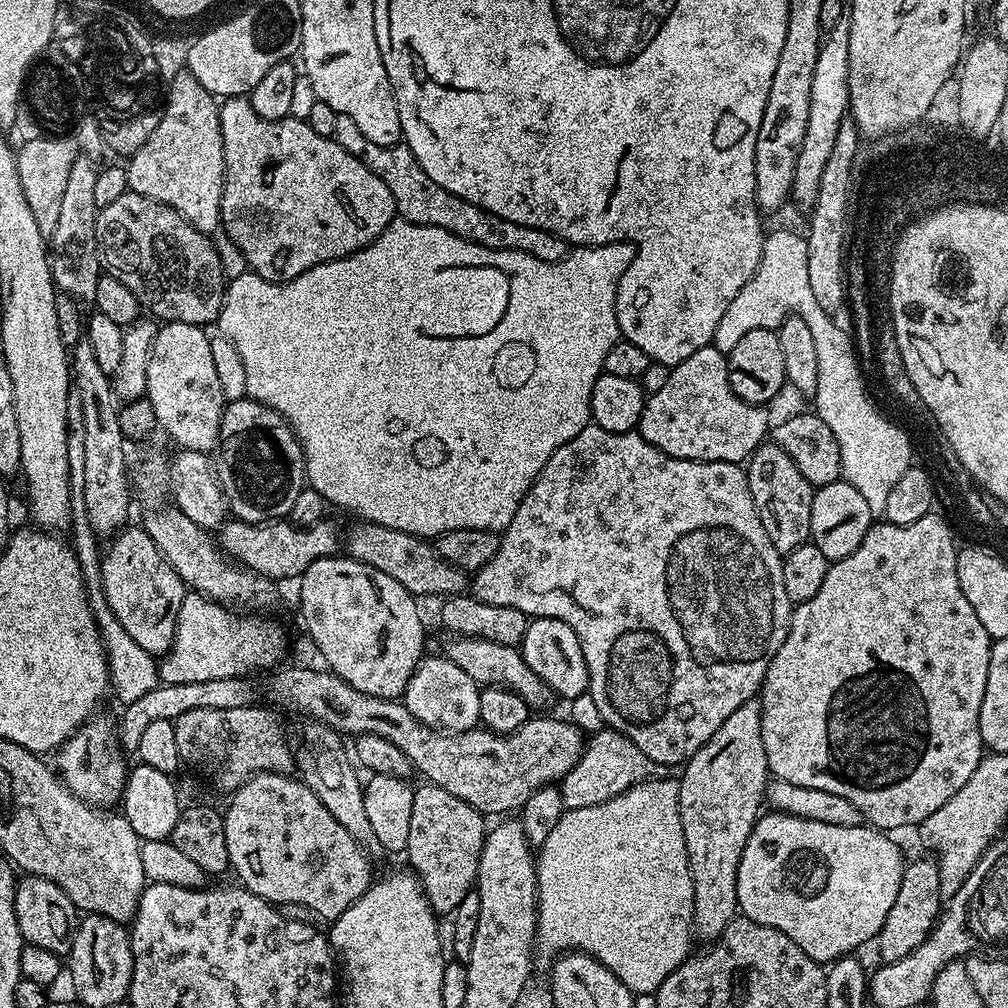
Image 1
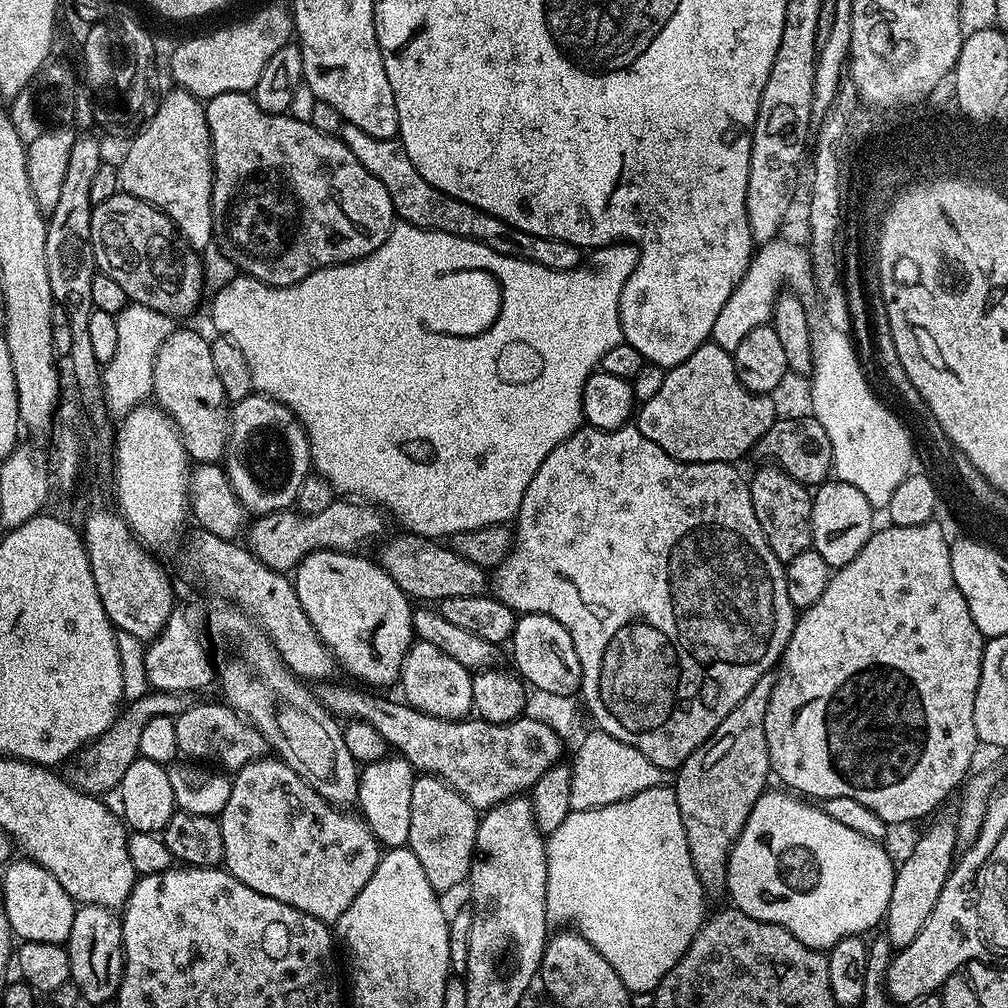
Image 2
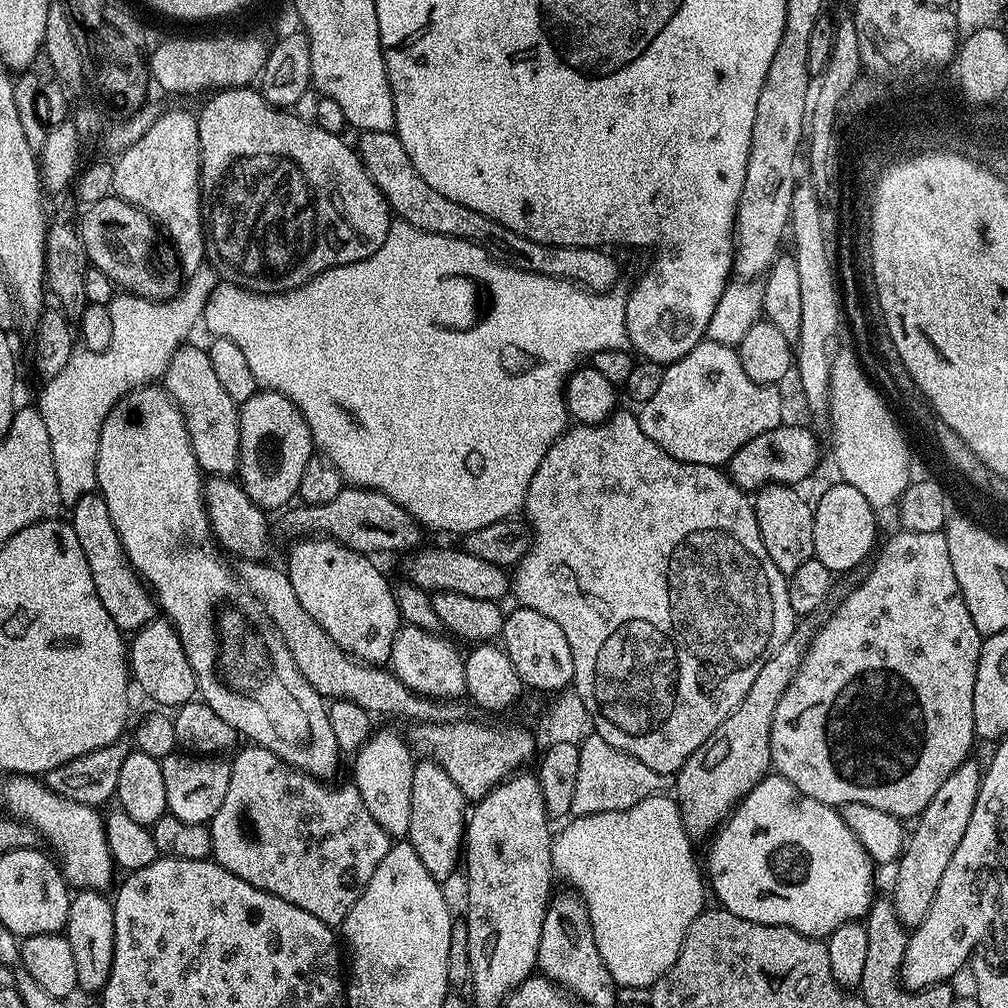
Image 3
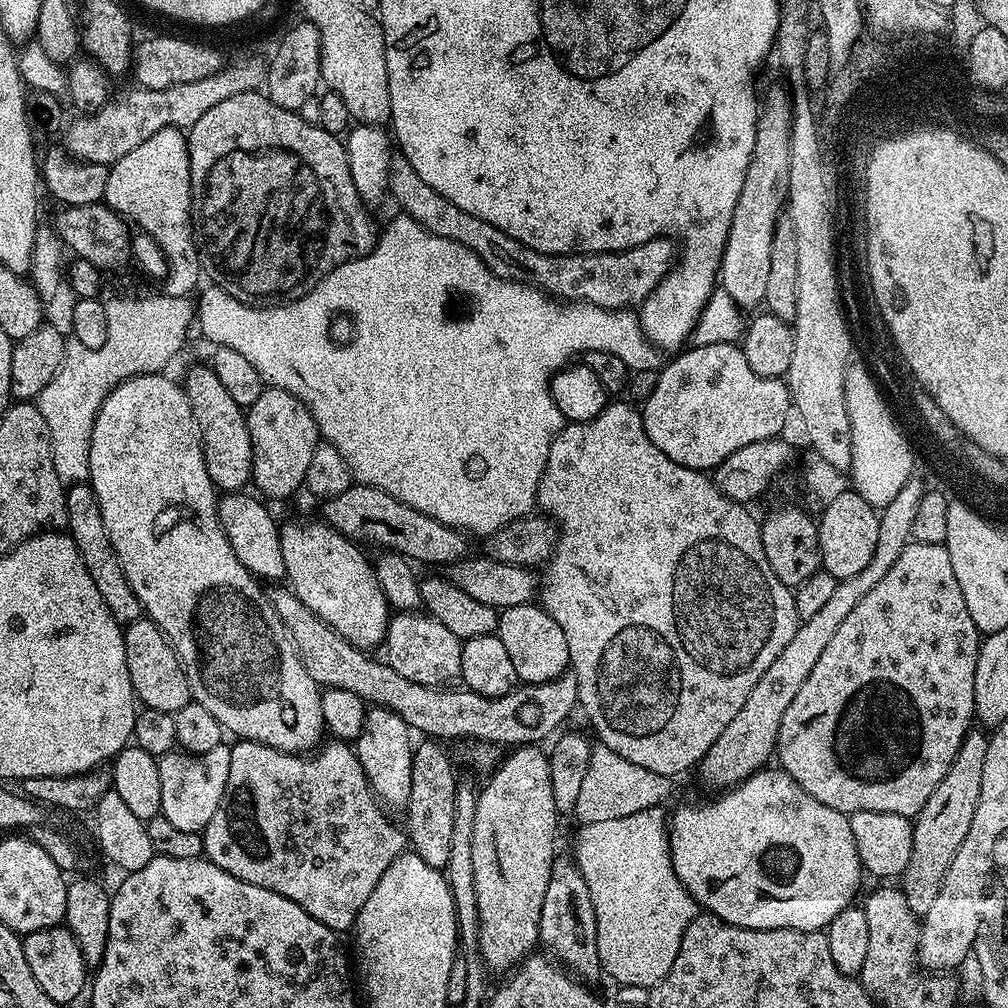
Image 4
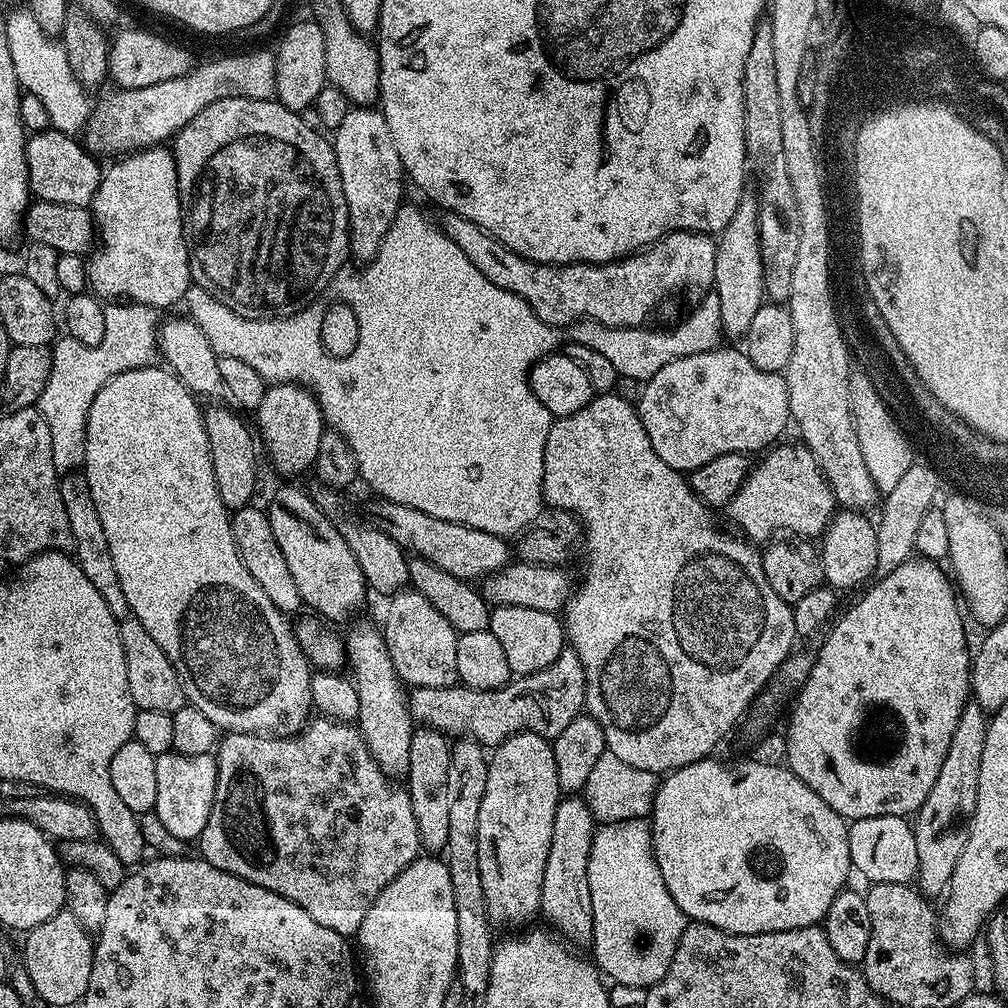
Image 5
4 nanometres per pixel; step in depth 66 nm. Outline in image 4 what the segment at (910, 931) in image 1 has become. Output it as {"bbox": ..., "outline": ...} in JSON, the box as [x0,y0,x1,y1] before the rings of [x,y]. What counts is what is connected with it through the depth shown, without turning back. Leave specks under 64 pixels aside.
{"bbox":[902,731,989,918],"outline":[[[968,731],[958,754],[954,754],[954,762],[950,762],[950,770],[946,770],[946,778],[938,782],[934,794],[926,798],[926,806],[922,806],[920,813],[914,817],[910,862],[902,877],[902,891],[906,902],[910,902],[910,910],[914,910],[914,914],[921,918],[933,905],[934,898],[938,897],[946,872],[950,869],[958,848],[965,841],[970,822],[974,819],[989,740],[987,731],[976,731]]]}

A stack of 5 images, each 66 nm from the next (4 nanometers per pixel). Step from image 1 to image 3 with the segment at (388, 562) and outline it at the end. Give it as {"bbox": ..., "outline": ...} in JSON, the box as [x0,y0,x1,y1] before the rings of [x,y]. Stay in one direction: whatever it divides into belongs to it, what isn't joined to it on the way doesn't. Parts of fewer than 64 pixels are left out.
{"bbox":[407,547,510,601],"outline":[[[421,547],[407,557],[407,579],[423,588],[425,592],[453,592],[466,598],[482,598],[483,600],[503,601],[504,595],[510,592],[510,576],[507,571],[494,562],[486,562],[483,558],[474,558],[474,554],[465,552],[463,547],[427,548]]]}

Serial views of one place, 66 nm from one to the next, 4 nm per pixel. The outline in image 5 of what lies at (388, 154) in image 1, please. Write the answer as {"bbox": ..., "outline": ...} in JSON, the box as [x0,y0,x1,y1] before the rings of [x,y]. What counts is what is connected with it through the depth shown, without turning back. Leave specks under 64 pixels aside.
{"bbox":[446,212,716,328],"outline":[[[448,212],[446,231],[451,240],[494,282],[524,297],[543,324],[575,325],[585,318],[607,328],[635,328],[679,288],[713,287],[716,275],[716,240],[703,232],[685,230],[670,232],[655,244],[610,264],[536,264],[517,252],[510,251],[470,218]]]}

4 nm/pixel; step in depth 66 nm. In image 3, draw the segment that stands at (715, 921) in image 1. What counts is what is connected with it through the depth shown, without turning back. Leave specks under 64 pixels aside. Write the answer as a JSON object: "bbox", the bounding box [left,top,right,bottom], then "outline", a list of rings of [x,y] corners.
{"bbox":[674,607,829,842],"outline":[[[823,607],[812,611],[797,623],[790,638],[782,644],[774,658],[762,666],[758,678],[750,682],[746,698],[742,698],[730,718],[726,718],[726,722],[722,722],[722,726],[718,726],[718,730],[714,730],[714,734],[702,742],[702,746],[698,746],[698,750],[694,750],[694,754],[690,754],[679,772],[675,773],[674,799],[680,806],[684,829],[693,841],[699,842],[703,836],[711,837],[732,815],[744,796],[750,794],[750,790],[754,790],[754,786],[758,786],[758,782],[769,775],[772,768],[770,726],[774,722],[774,710],[778,710],[782,694],[786,694],[790,682],[798,674],[817,630],[828,620],[829,615],[829,611]]]}

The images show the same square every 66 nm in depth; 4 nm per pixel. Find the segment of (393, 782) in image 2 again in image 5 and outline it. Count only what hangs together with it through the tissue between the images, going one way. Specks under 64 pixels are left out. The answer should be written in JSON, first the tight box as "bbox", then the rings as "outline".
{"bbox":[343,624,414,777],"outline":[[[356,624],[343,637],[347,667],[352,667],[350,679],[358,692],[358,731],[368,753],[384,775],[403,777],[408,770],[410,738],[414,731],[412,715],[408,713],[402,681],[396,675],[383,631],[372,624]]]}

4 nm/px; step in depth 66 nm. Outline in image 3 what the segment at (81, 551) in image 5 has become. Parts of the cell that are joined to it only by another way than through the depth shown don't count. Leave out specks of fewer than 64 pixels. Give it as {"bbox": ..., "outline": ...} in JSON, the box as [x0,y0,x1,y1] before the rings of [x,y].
{"bbox":[70,491,158,633],"outline":[[[95,491],[85,494],[70,508],[70,523],[74,534],[78,534],[78,542],[82,545],[82,554],[86,554],[86,563],[90,565],[90,574],[94,578],[94,590],[98,590],[98,598],[102,598],[102,606],[106,606],[106,614],[114,618],[114,622],[125,633],[135,633],[137,628],[149,624],[158,612],[158,605],[148,587],[126,558],[122,550],[122,542],[110,522],[110,510],[106,510],[106,502]]]}

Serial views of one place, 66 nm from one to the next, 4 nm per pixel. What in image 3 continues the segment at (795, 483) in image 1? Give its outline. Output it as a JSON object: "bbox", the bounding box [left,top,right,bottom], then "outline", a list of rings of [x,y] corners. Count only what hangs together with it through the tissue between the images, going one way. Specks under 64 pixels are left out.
{"bbox":[755,484,814,577],"outline":[[[765,484],[755,493],[756,517],[758,530],[762,534],[762,546],[766,546],[766,554],[770,554],[770,562],[778,566],[784,577],[790,577],[802,562],[813,559],[814,550],[814,511],[811,503],[807,504],[799,496],[795,487],[786,484]]]}

